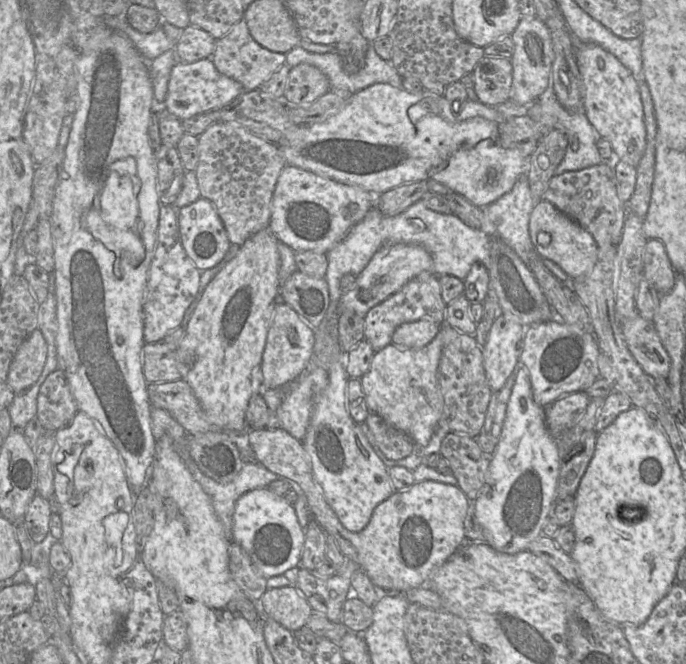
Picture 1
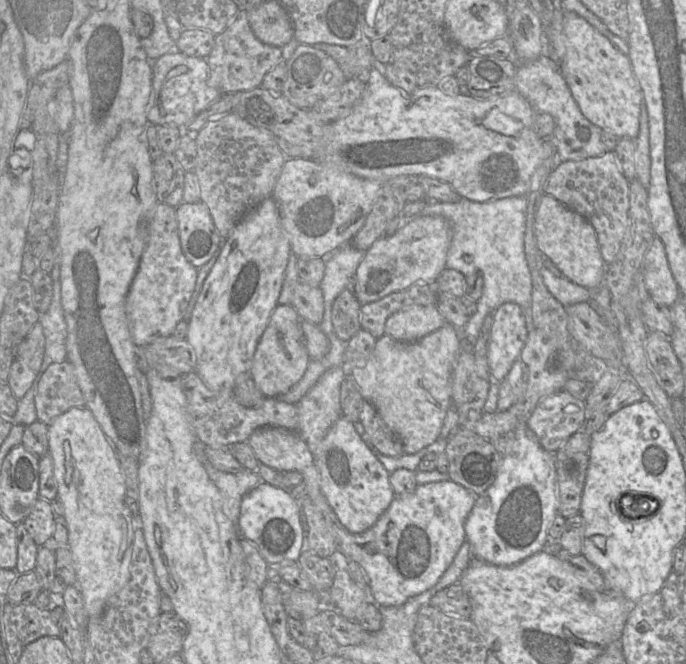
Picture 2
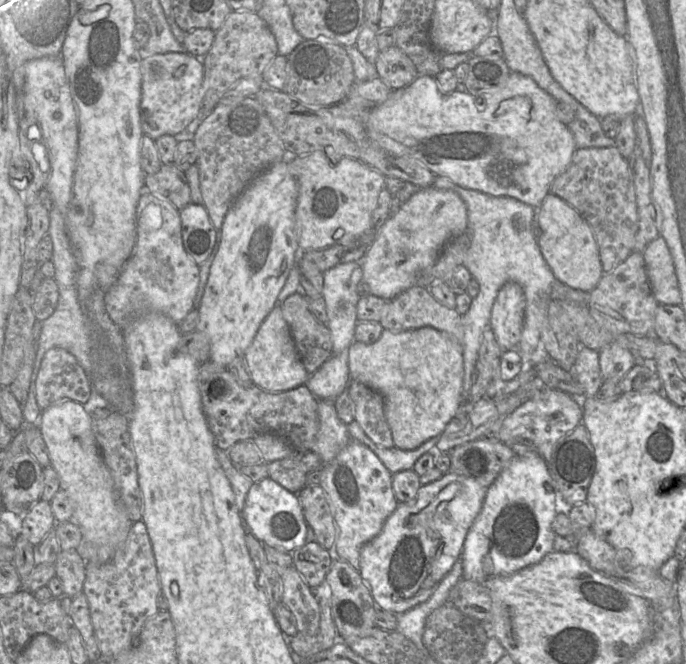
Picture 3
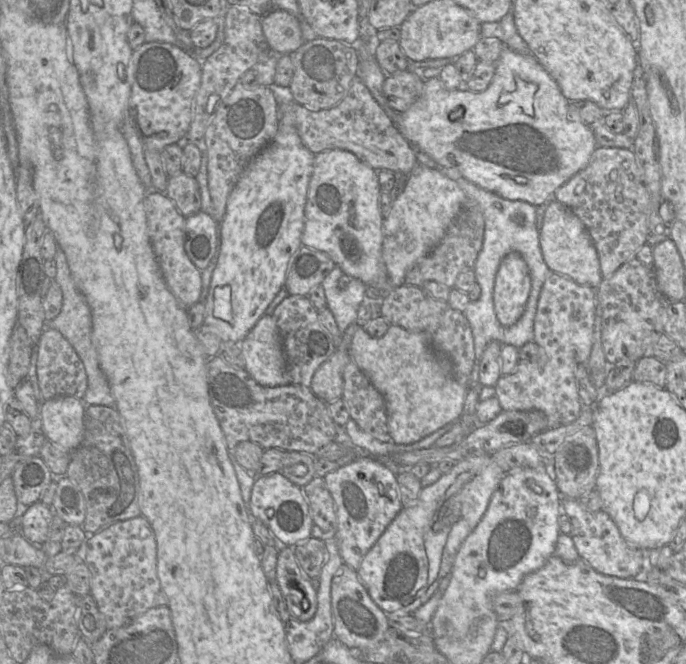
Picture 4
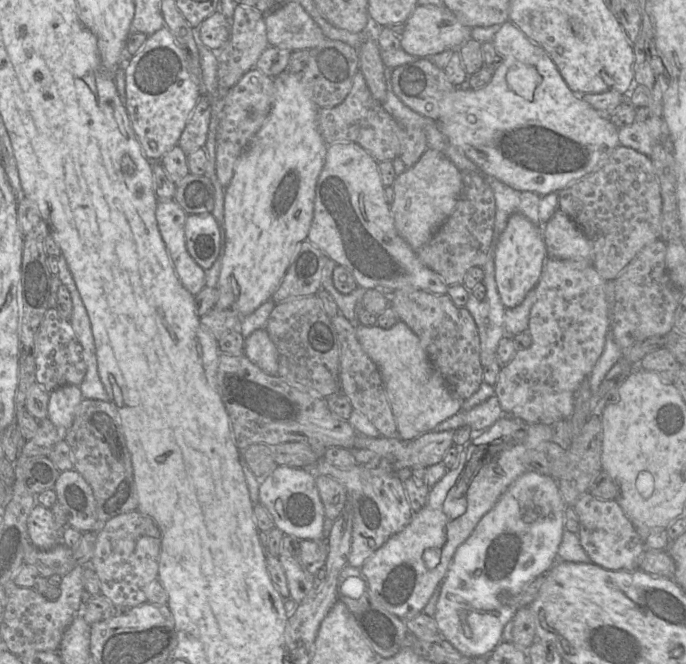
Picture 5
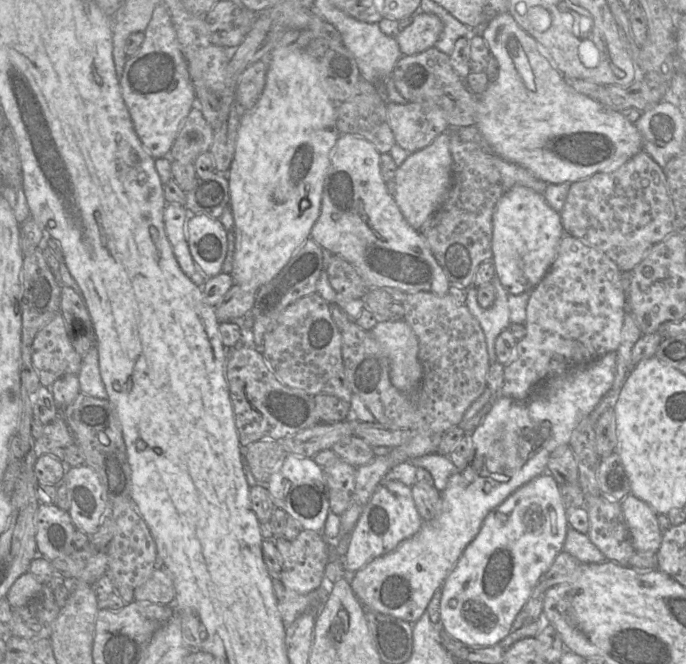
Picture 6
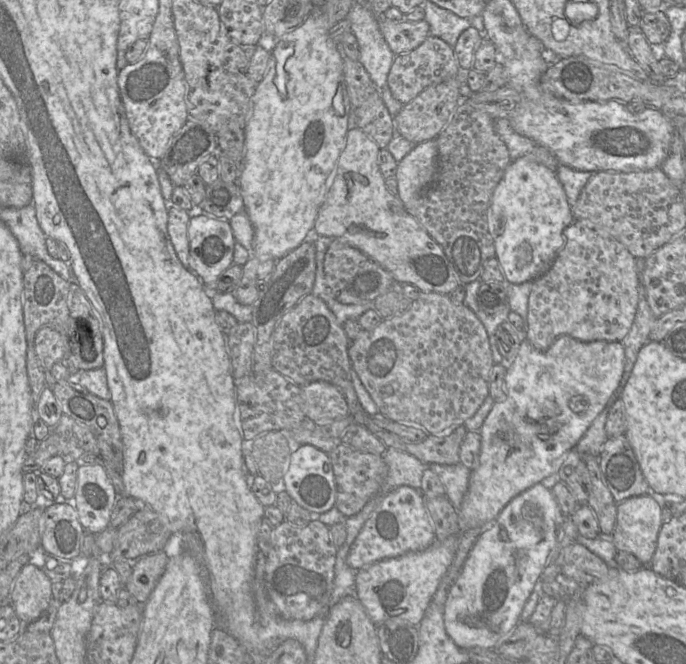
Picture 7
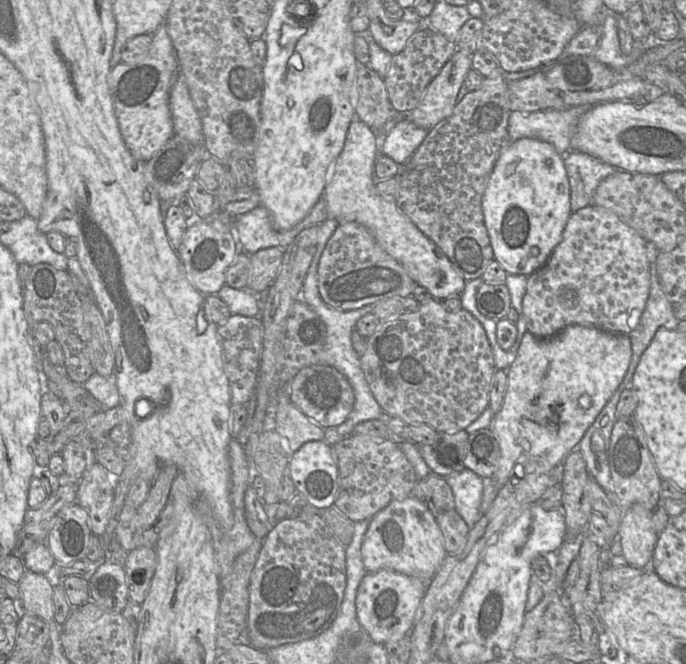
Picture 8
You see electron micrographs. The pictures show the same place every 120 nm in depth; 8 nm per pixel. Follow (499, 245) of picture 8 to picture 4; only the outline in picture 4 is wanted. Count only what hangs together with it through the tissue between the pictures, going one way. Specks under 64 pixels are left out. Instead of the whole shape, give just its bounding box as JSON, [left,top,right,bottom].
[494,252,531,327]

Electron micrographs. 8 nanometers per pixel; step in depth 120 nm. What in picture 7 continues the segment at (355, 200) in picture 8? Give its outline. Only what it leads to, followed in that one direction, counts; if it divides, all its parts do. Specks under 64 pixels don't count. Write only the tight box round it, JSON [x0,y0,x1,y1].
[313,127,460,295]

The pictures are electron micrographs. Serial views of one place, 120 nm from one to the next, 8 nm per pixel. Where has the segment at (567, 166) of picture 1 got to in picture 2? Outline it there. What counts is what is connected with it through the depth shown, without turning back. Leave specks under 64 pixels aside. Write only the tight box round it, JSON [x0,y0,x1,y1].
[515,53,607,166]

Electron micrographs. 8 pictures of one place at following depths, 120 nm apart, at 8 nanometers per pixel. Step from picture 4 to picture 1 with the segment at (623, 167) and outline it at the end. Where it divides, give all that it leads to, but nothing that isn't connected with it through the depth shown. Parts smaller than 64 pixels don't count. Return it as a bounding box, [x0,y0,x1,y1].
[542,161,626,248]

